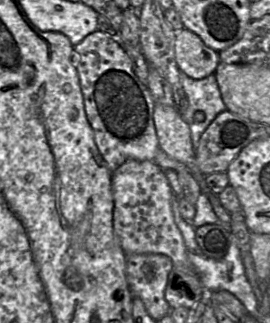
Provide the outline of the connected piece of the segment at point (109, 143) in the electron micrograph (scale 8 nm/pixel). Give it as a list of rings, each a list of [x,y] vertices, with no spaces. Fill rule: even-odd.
[[[97,30],[73,50],[79,55],[77,74],[86,117],[108,168],[114,172],[129,159],[154,161],[160,149],[154,124],[155,101],[147,85],[133,72],[120,40]]]

